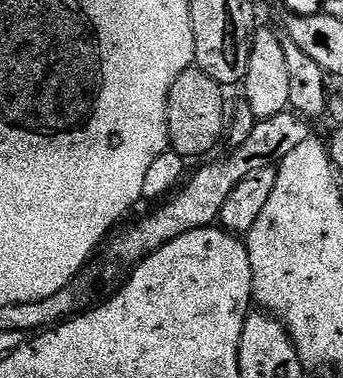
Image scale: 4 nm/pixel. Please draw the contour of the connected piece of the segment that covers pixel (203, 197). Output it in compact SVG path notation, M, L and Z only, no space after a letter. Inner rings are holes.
M292 109L280 112L280 116L255 121L248 140L244 140L244 144L233 147L227 158L222 158L219 162L207 161L202 164L207 164L207 166L200 167L194 175L191 173L181 183L177 193L167 197L159 205L163 205L159 210L144 215L139 222L132 223L127 230L119 229L109 239L108 245L105 247L106 255L102 258L103 280L110 282L121 270L129 271L152 252L159 250L165 242L176 240L176 236L184 236L184 232L192 232L205 226L215 225L220 216L220 208L224 208L224 200L228 200L232 188L236 188L236 184L240 184L240 180L244 180L244 176L248 176L248 172L252 172L256 168L274 166L282 162L284 156L288 156L288 152L296 152L296 148L300 148L300 144L304 144L304 140L308 140L312 136L310 126L311 123L307 119Z

